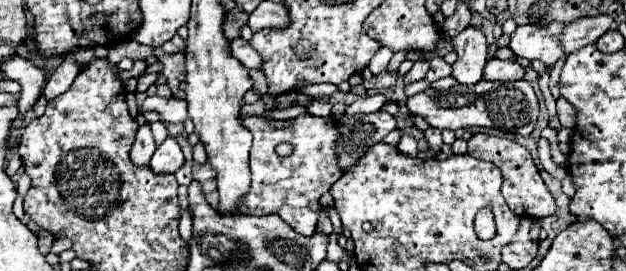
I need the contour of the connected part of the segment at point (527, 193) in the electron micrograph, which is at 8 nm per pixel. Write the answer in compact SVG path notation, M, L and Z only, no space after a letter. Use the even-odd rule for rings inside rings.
M474 134L468 140L468 154L478 158L478 160L488 160L494 162L500 170L502 170L503 182L501 193L506 200L506 204L510 206L512 212L516 212L516 216L530 216L530 218L546 218L550 214L554 214L556 206L554 206L554 198L550 194L550 190L546 188L544 180L540 178L540 172L530 156L530 152L506 138L498 138L498 136L490 136L490 134Z

